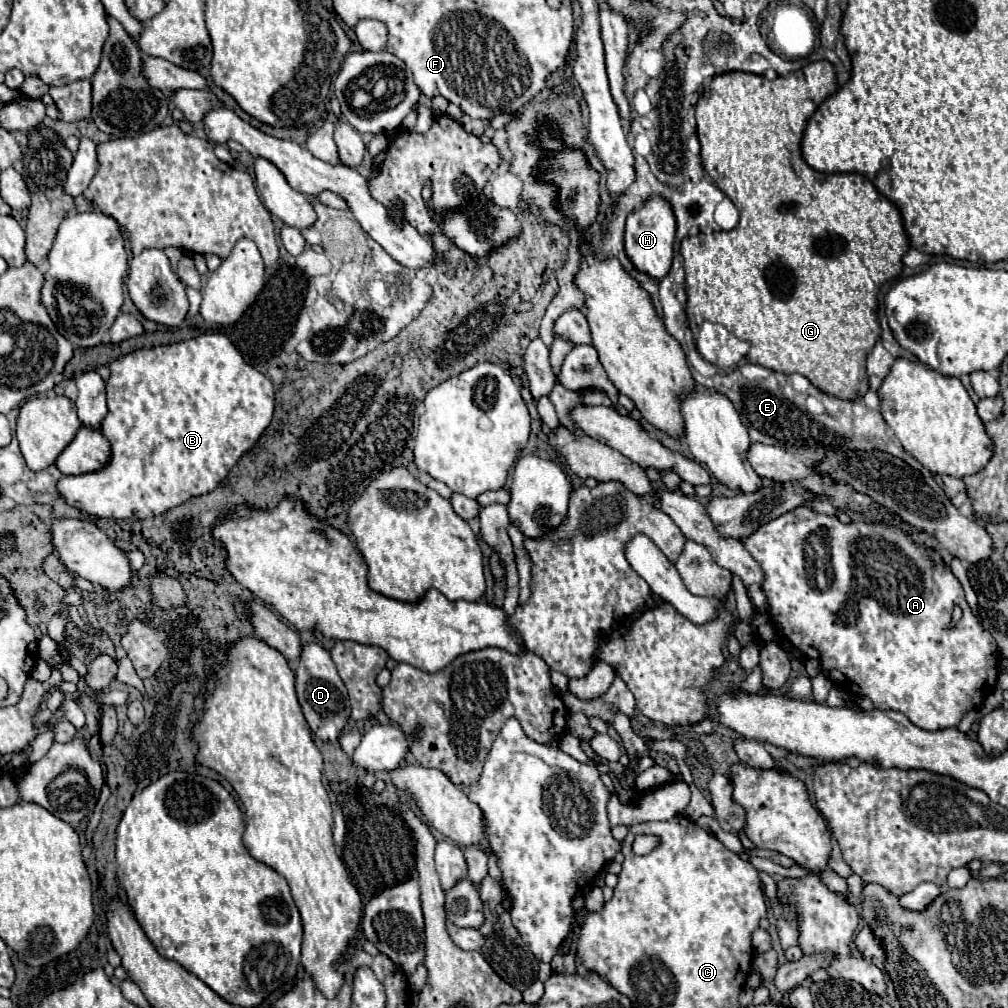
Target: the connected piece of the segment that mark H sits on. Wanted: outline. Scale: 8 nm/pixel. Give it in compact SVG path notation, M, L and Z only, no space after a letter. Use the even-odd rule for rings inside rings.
M652 197L642 205L640 211L630 213L626 219L626 233L624 233L626 255L640 273L646 273L652 279L660 281L668 275L672 265L674 235L676 235L676 219L670 205L660 197Z

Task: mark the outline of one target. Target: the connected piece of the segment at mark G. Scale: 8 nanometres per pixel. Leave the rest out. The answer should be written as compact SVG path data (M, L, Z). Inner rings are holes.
M828 61L808 63L800 71L788 73L784 77L776 77L772 81L762 77L762 75L754 75L754 73L730 71L730 73L716 75L704 87L704 91L702 91L698 103L696 103L696 123L698 123L696 125L696 135L698 135L698 141L700 141L700 147L702 147L700 149L702 167L712 177L716 187L738 207L740 223L738 223L736 229L726 231L726 233L710 233L710 235L696 235L696 237L682 239L680 253L684 257L684 273L686 273L686 295L688 295L686 311L696 321L720 323L732 335L736 335L738 339L748 341L748 345L752 345L752 347L748 349L746 357L742 357L740 363L748 359L748 363L762 365L766 369L772 369L772 371L778 371L778 373L784 373L784 375L800 373L806 379L810 379L810 383L814 387L818 387L822 393L834 395L838 399L856 401L856 399L864 397L864 393L868 391L866 357L874 349L874 345L876 345L876 341L880 337L880 325L878 325L878 319L876 319L876 297L878 297L878 291L880 291L882 283L886 283L888 279L893 279L900 275L900 271L904 267L902 265L902 257L910 249L910 245L908 245L906 231L902 227L900 211L882 193L878 193L876 187L864 175L860 175L860 173L832 173L832 175L820 173L820 171L812 169L810 165L806 165L806 161L802 159L800 139L802 139L802 131L806 127L806 121L814 113L814 109L826 97L830 97L836 89L838 87L836 87L834 67Z

